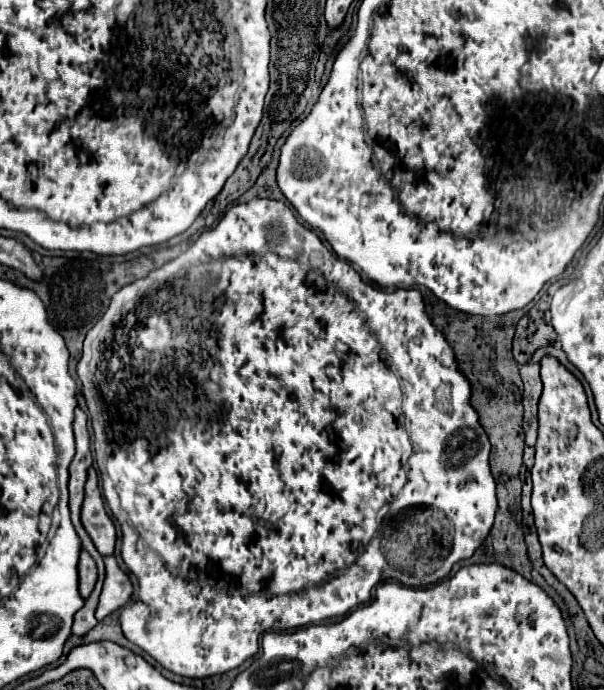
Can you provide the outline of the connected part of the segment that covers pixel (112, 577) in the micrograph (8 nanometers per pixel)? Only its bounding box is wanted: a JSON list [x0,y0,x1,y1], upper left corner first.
[96,557,132,621]

